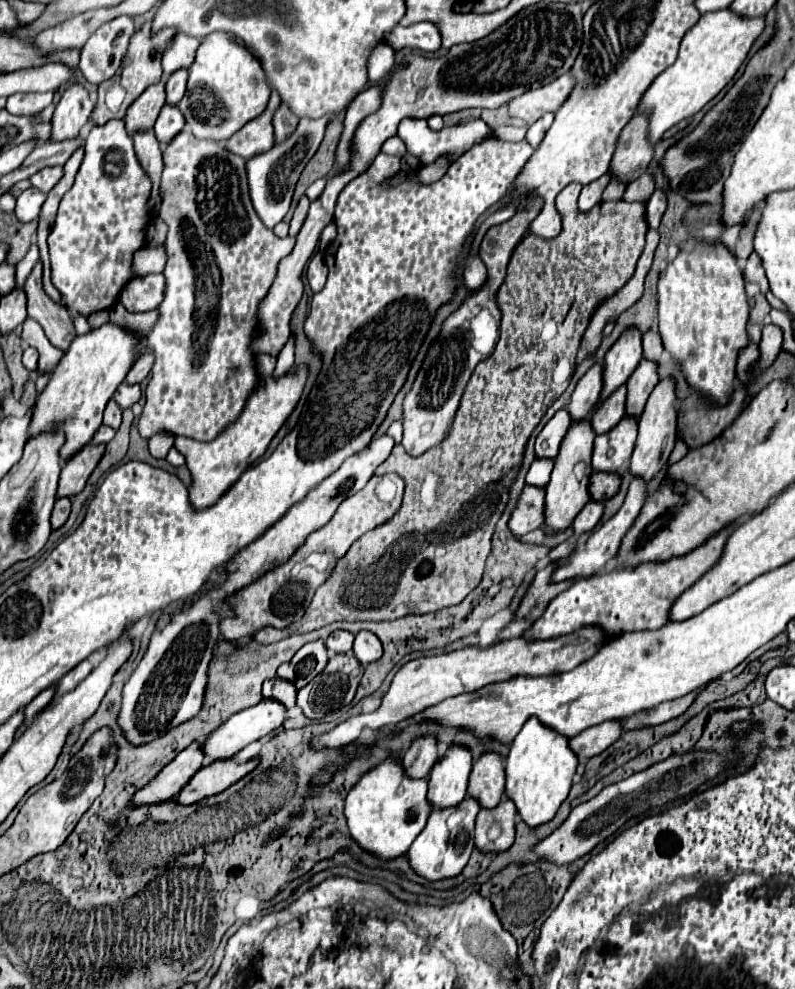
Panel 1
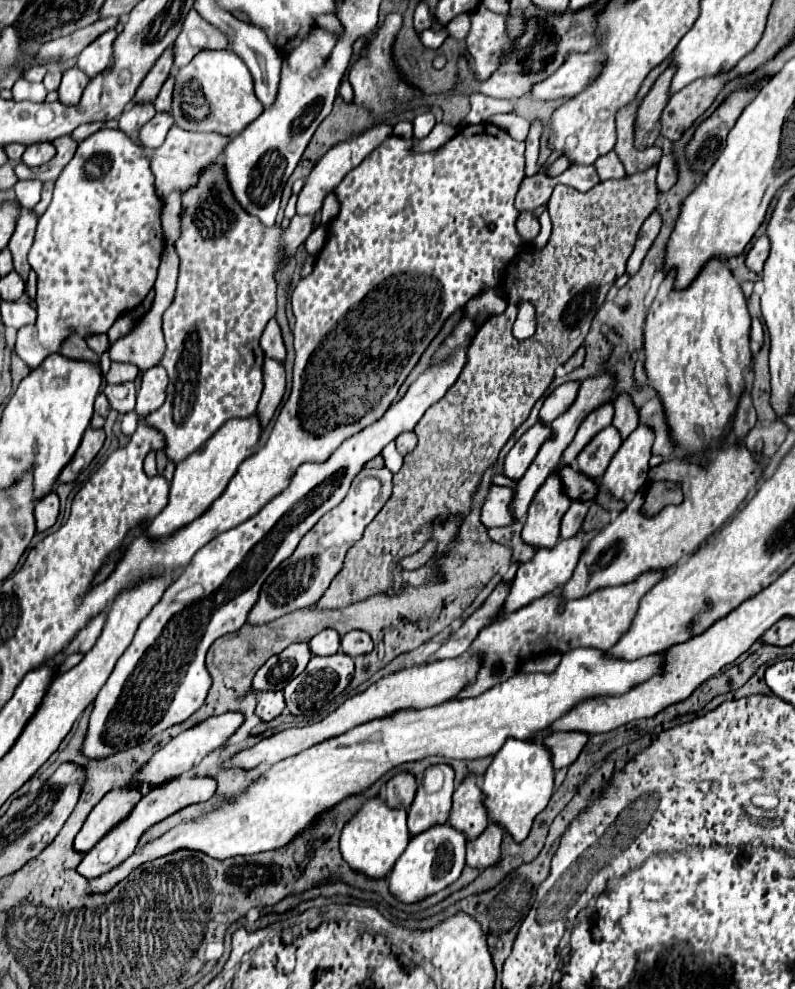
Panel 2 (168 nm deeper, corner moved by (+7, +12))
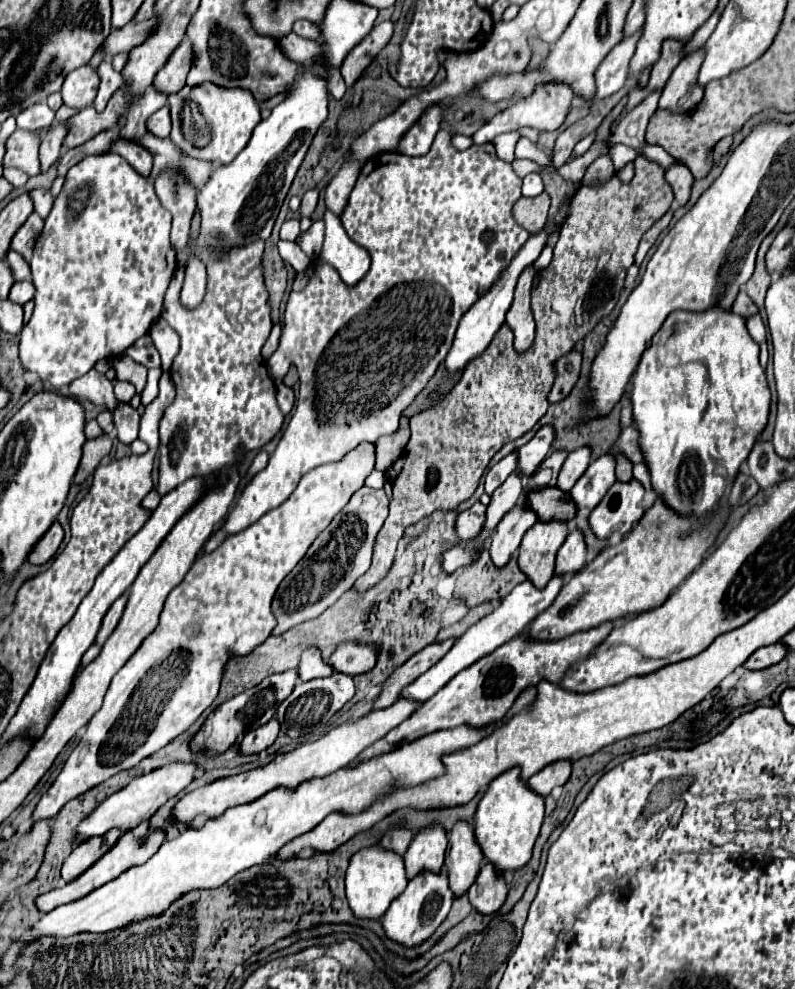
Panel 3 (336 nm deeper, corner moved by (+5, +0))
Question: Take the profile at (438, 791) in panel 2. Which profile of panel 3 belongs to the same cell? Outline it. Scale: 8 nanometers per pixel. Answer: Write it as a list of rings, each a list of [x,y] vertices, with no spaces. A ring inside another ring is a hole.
[[[427,827],[417,833],[403,855],[407,879],[415,879],[417,875],[429,871],[439,873],[443,869],[443,857],[447,849],[447,833],[443,827]]]

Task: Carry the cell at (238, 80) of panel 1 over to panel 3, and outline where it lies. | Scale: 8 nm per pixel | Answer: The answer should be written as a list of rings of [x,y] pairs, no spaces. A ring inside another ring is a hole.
[[[211,83],[201,87],[185,85],[181,91],[169,95],[169,111],[173,121],[169,139],[189,157],[209,161],[213,165],[231,163],[245,149],[253,129],[261,121],[259,103],[249,95],[249,91],[213,87]]]

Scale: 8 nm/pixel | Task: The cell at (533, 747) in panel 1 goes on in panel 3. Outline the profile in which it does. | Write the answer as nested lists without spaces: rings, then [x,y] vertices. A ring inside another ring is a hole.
[[[515,767],[505,771],[505,775],[499,775],[489,785],[475,813],[473,833],[483,851],[485,861],[493,865],[497,875],[513,873],[523,865],[527,865],[527,861],[531,859],[533,843],[543,823],[543,813],[545,813],[543,799],[533,791],[529,791],[527,783],[519,779],[519,771]]]

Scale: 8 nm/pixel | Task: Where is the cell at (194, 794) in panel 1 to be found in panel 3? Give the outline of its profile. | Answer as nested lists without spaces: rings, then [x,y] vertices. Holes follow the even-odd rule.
[[[147,829],[145,835],[149,835],[149,839],[145,839],[145,847],[141,847],[141,839],[137,839],[137,837],[133,835],[133,831],[127,831],[127,833],[117,841],[117,845],[115,845],[111,851],[107,851],[107,853],[105,853],[89,871],[85,871],[79,879],[75,879],[75,881],[63,885],[61,889],[53,889],[53,891],[49,891],[49,893],[39,895],[39,897],[35,899],[35,907],[37,907],[41,913],[49,913],[49,911],[53,911],[53,909],[59,907],[59,905],[65,905],[65,903],[71,903],[71,901],[77,901],[77,899],[89,895],[93,889],[97,889],[97,887],[101,887],[101,885],[105,885],[105,883],[117,879],[117,877],[119,877],[121,873],[125,873],[127,869],[131,869],[131,867],[135,867],[135,865],[143,865],[143,863],[149,861],[149,859],[157,853],[157,849],[161,847],[163,837],[165,837],[165,831],[161,831],[161,829],[151,831],[151,829]]]

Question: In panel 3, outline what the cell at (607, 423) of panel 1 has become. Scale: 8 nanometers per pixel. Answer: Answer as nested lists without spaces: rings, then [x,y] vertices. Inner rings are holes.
[[[583,447],[583,449],[577,449],[573,453],[567,455],[561,471],[559,471],[559,479],[557,479],[557,487],[561,491],[571,491],[573,485],[577,483],[577,479],[585,473],[585,469],[589,467],[591,459],[589,459],[589,449]]]

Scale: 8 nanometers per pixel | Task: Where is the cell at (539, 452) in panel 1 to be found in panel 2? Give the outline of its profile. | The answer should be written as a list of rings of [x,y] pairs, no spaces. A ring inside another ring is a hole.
[[[537,421],[507,453],[505,457],[505,475],[511,479],[523,477],[527,467],[533,463],[535,455],[539,453],[539,447],[545,443],[545,439],[551,435],[551,427],[543,421]]]

